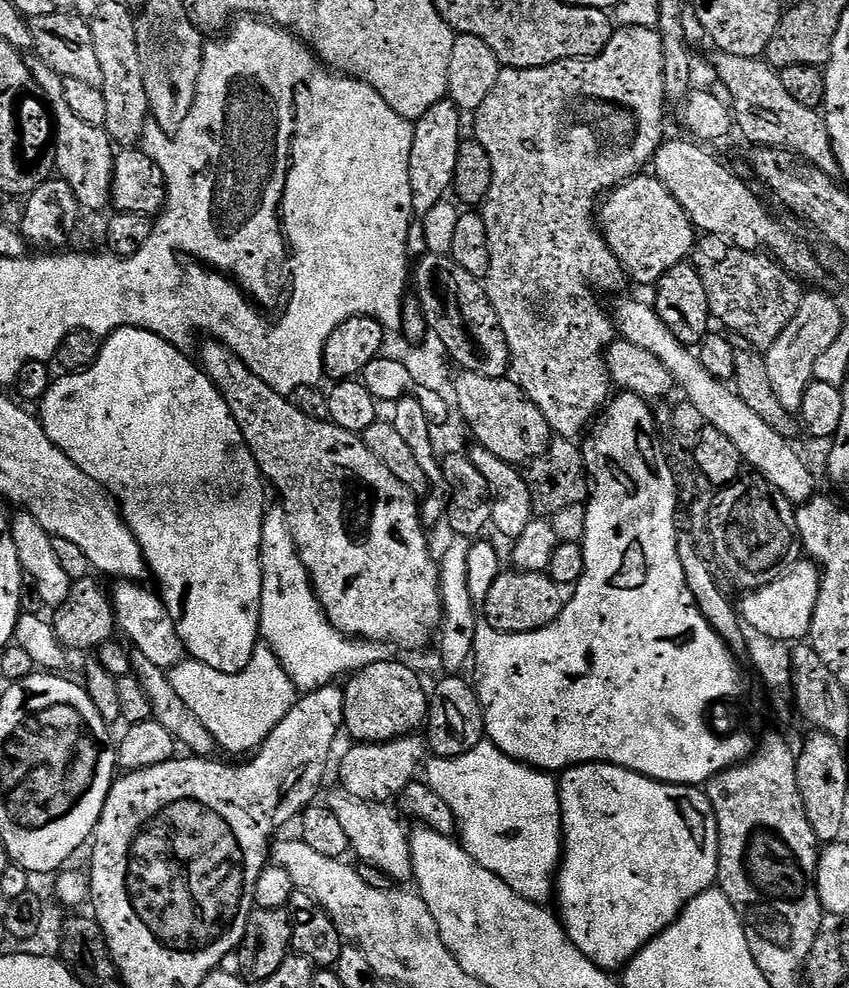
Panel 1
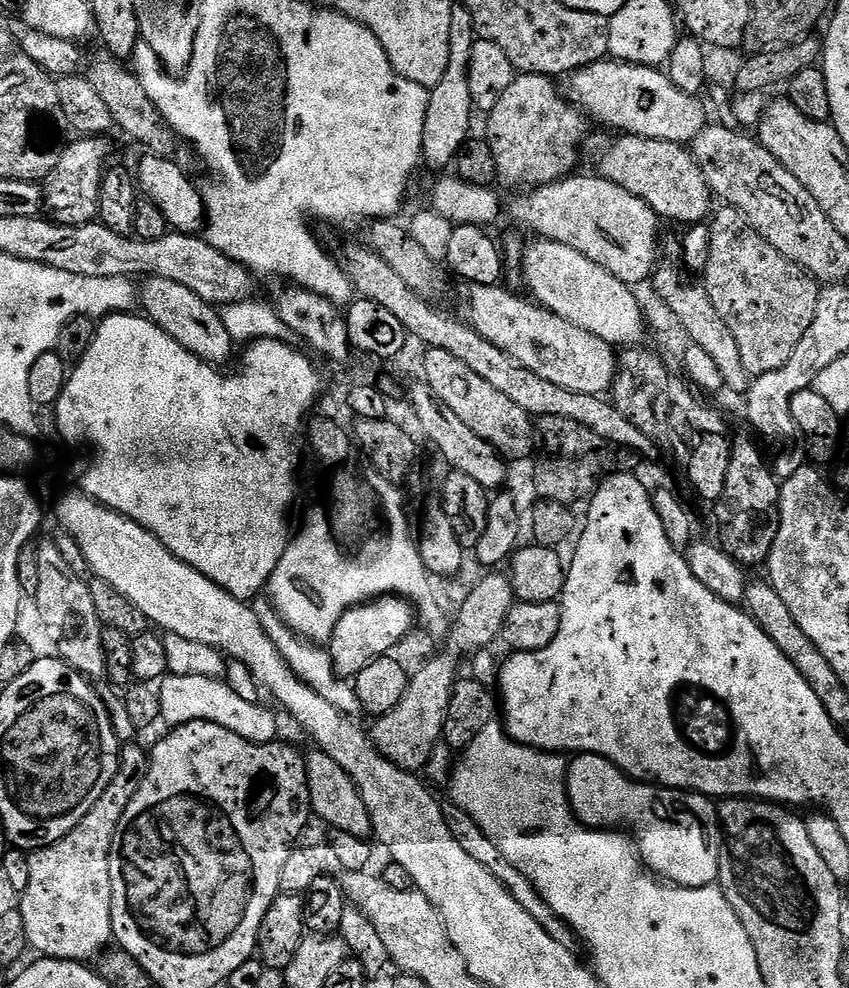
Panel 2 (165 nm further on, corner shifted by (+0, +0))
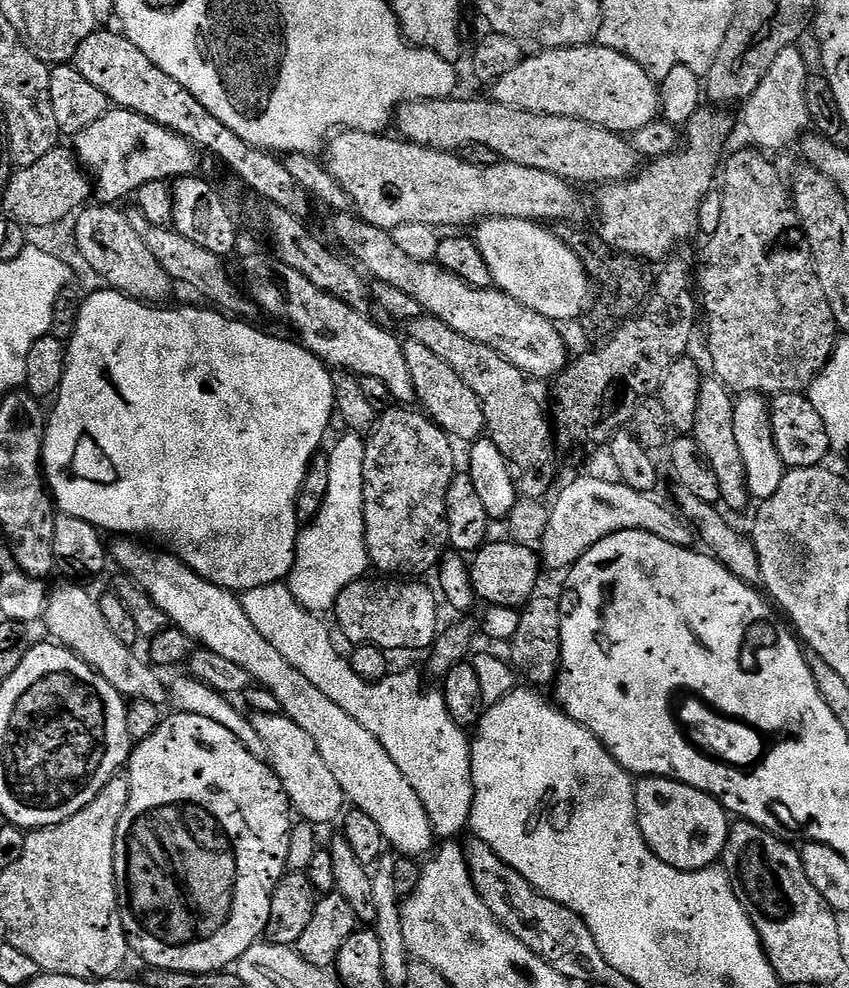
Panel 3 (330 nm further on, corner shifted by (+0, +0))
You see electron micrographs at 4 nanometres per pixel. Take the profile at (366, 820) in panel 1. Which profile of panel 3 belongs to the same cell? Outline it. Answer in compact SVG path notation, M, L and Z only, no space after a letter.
M255 713L251 717L254 730L258 730L258 738L266 742L268 747L267 759L271 761L272 771L284 783L284 792L287 794L291 807L300 812L305 821L313 826L332 824L345 815L346 797L342 786L338 786L338 778L330 770L322 758L322 754L314 738L298 726L288 716L283 714Z

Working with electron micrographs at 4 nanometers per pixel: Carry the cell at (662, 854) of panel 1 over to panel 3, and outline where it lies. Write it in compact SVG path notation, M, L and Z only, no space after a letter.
M645 776L638 784L638 807L644 840L662 862L683 872L700 872L725 855L730 816L710 794L669 776Z

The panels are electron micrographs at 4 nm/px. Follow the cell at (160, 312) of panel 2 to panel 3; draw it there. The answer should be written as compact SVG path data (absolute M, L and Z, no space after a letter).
M88 206L75 217L76 248L80 256L105 280L107 287L113 292L120 292L131 300L143 300L153 306L163 305L172 296L174 281L166 270L150 254L146 242L138 238L134 226L130 226L127 215L116 206Z

